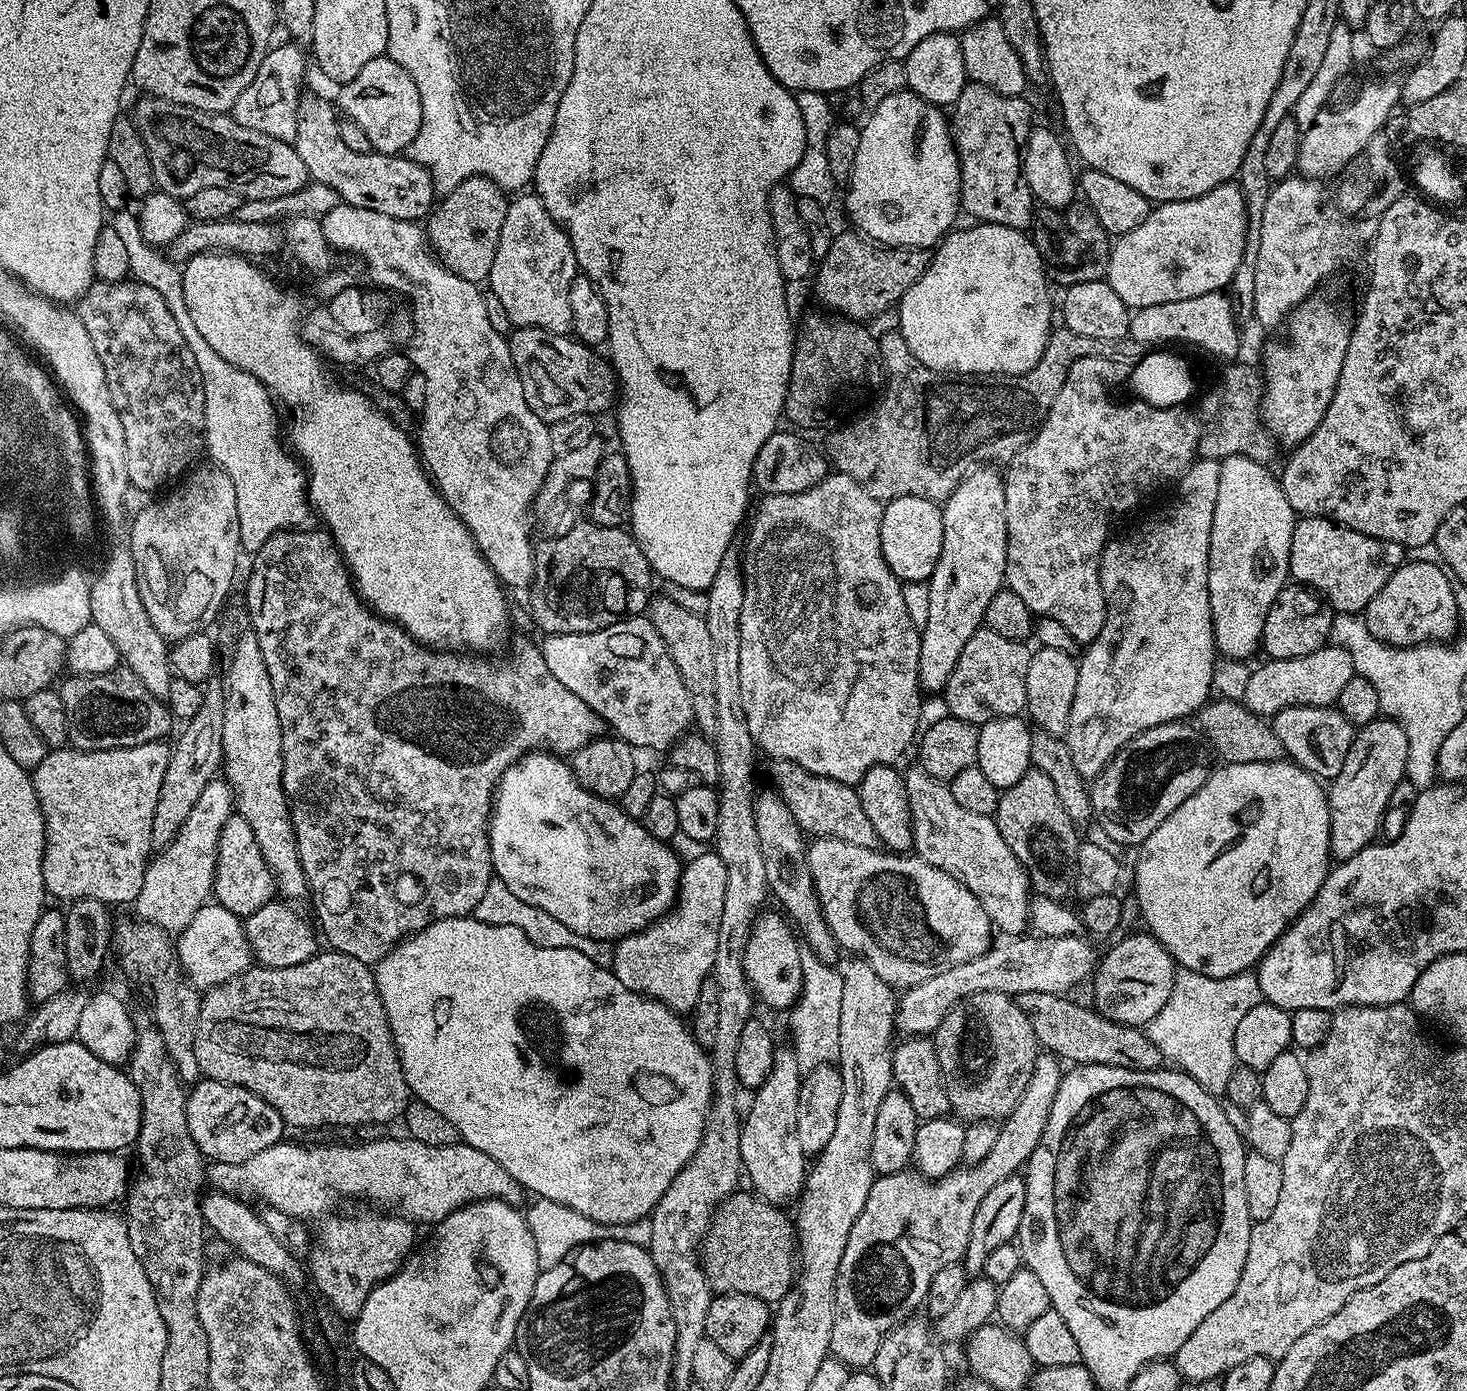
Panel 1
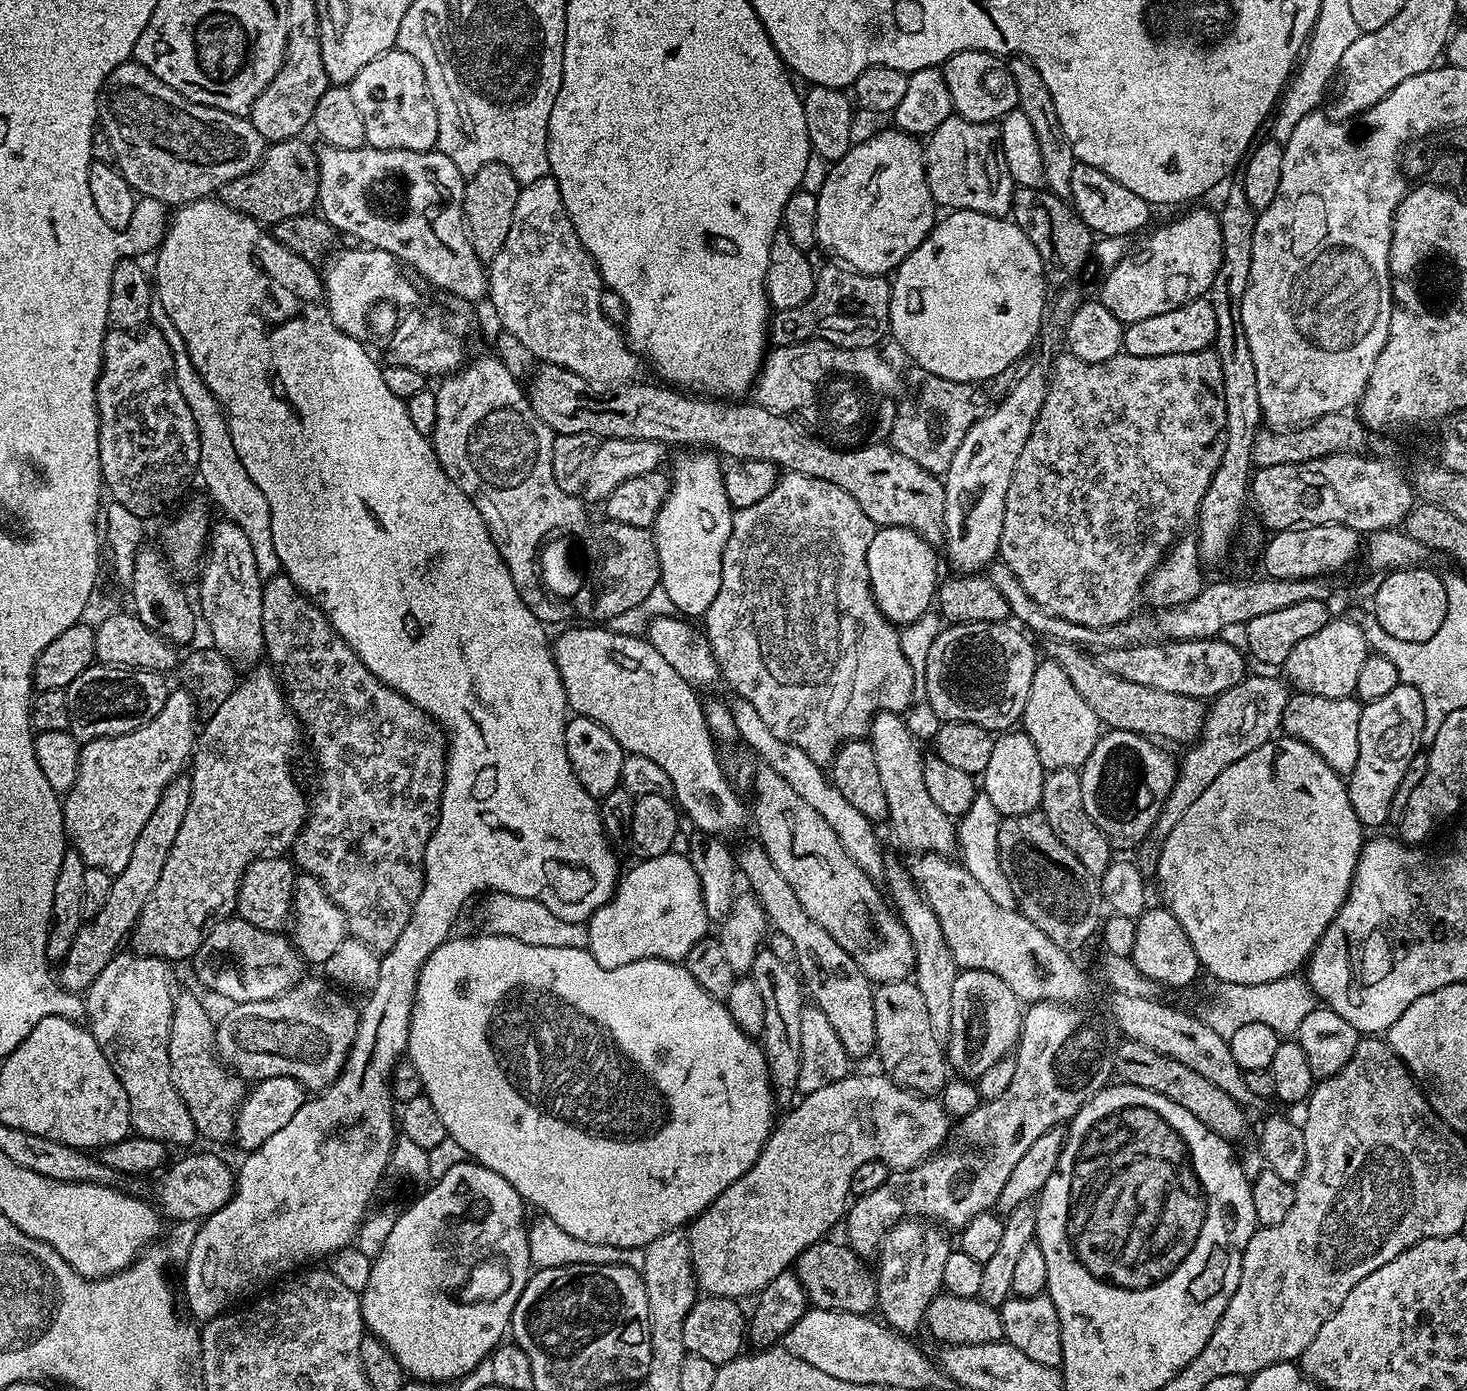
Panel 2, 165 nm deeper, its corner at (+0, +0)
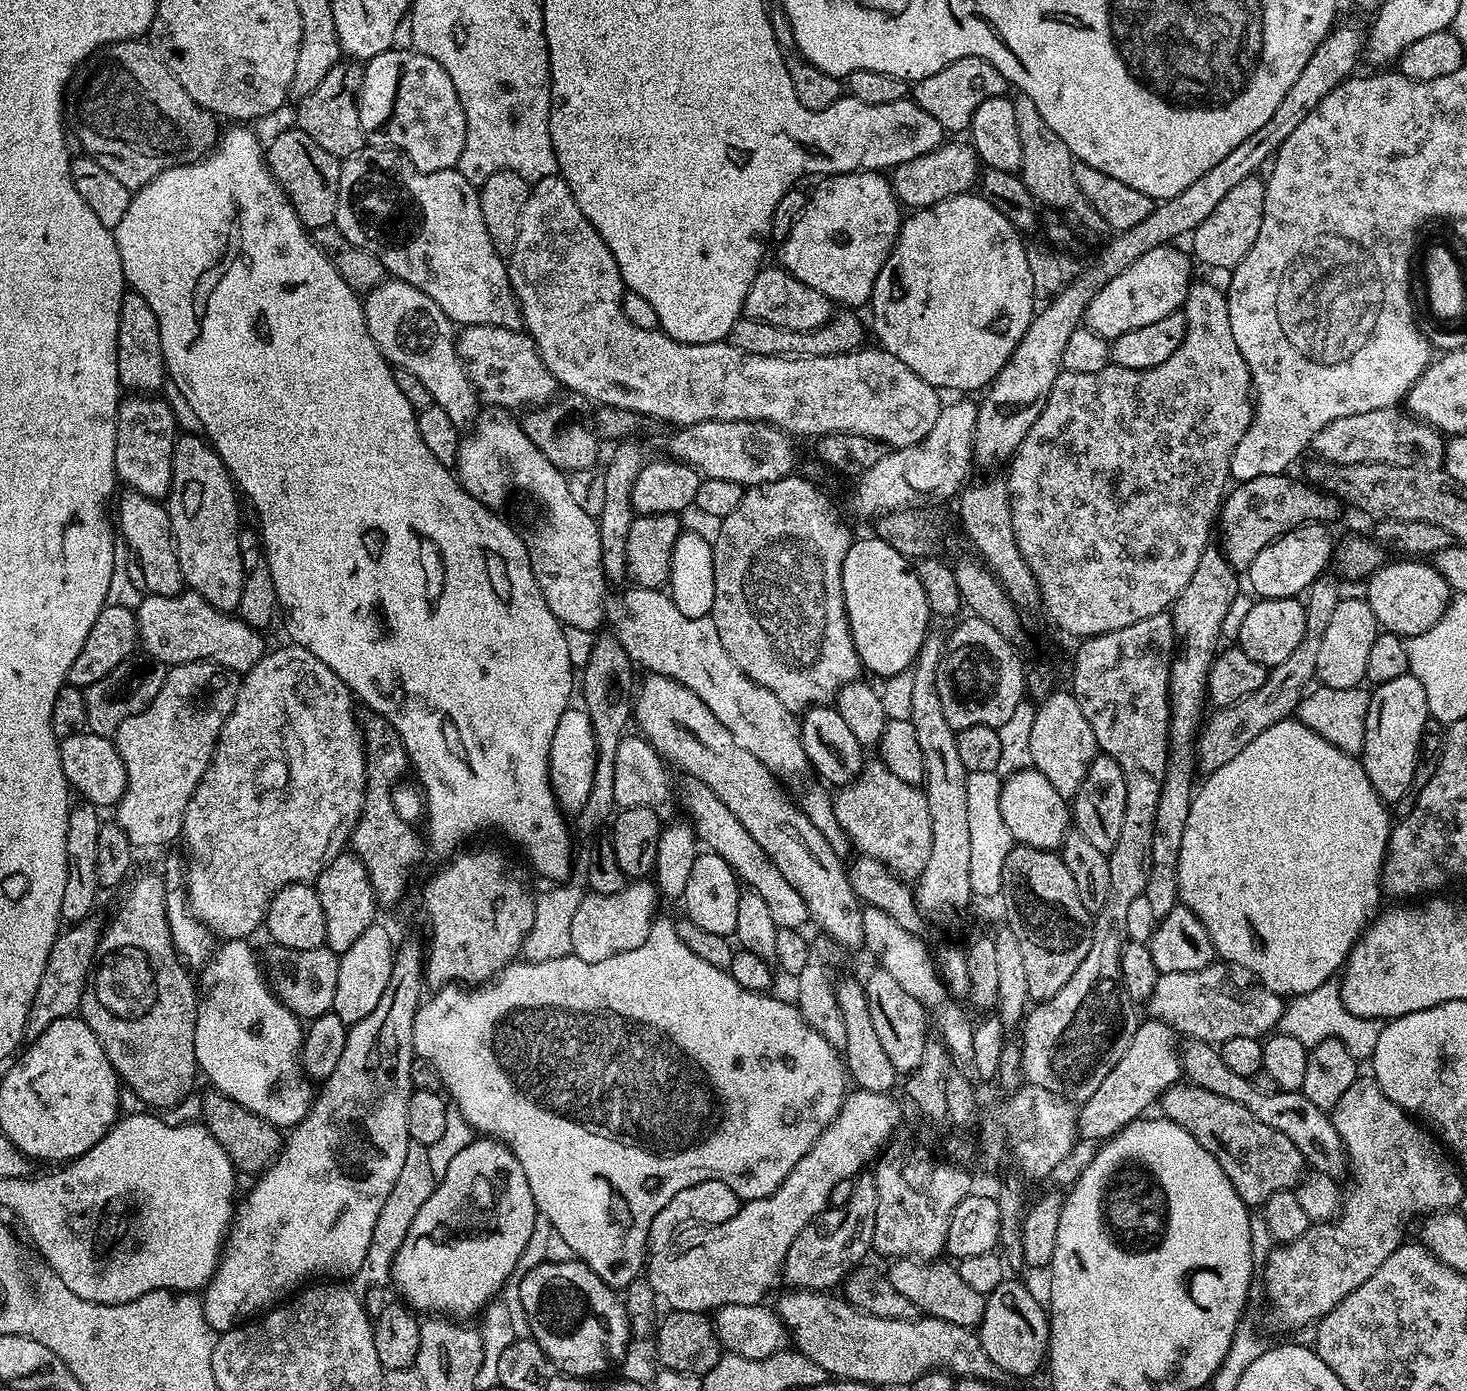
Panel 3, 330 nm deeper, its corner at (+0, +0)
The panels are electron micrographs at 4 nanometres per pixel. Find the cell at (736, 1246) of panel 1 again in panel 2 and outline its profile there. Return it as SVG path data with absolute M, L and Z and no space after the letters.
M825 1238L817 1244L811 1244L796 1259L794 1271L804 1287L804 1293L808 1295L811 1307L850 1314L868 1314L877 1307L876 1278L873 1269L864 1264L867 1263L847 1243L840 1242L840 1245L836 1245L832 1238Z

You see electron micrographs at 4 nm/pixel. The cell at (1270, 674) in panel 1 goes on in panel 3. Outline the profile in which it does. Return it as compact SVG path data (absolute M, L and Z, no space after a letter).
M1341 599L1321 638L1316 670L1319 683L1325 688L1338 690L1361 687L1365 683L1366 658L1370 654L1370 646L1374 646L1376 635L1378 625L1367 599Z

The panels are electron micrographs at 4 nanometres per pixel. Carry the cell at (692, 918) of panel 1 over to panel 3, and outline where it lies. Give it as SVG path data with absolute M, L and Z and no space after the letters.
M644 878L629 882L618 894L598 894L589 891L580 900L578 910L574 913L574 918L570 925L570 946L572 955L582 962L602 962L606 958L614 958L614 954L622 954L626 950L634 950L642 946L642 942L648 940L648 935L652 929L653 920L657 919L656 896L658 888L655 883L649 882Z

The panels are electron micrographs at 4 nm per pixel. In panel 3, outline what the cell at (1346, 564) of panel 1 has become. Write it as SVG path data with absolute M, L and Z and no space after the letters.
M1305 522L1265 546L1246 570L1251 591L1266 600L1307 593L1311 584L1326 572L1334 556L1334 539L1324 528L1327 527L1320 522Z

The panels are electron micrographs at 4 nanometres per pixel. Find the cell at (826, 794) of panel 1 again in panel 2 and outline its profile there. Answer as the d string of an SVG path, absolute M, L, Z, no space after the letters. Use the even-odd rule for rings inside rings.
M892 858L884 861L883 883L888 883L887 891L890 893L891 903L900 918L904 929L910 934L915 950L916 966L914 969L914 982L925 999L926 1012L929 1015L930 1030L936 1041L945 1043L950 1032L951 1007L953 1006L954 982L960 969L954 962L950 946L946 946L946 938L942 938L942 926L930 910L930 906L920 895L920 889L916 887L912 875L907 867ZM892 891L892 896L891 892ZM896 903L896 904L895 904Z

